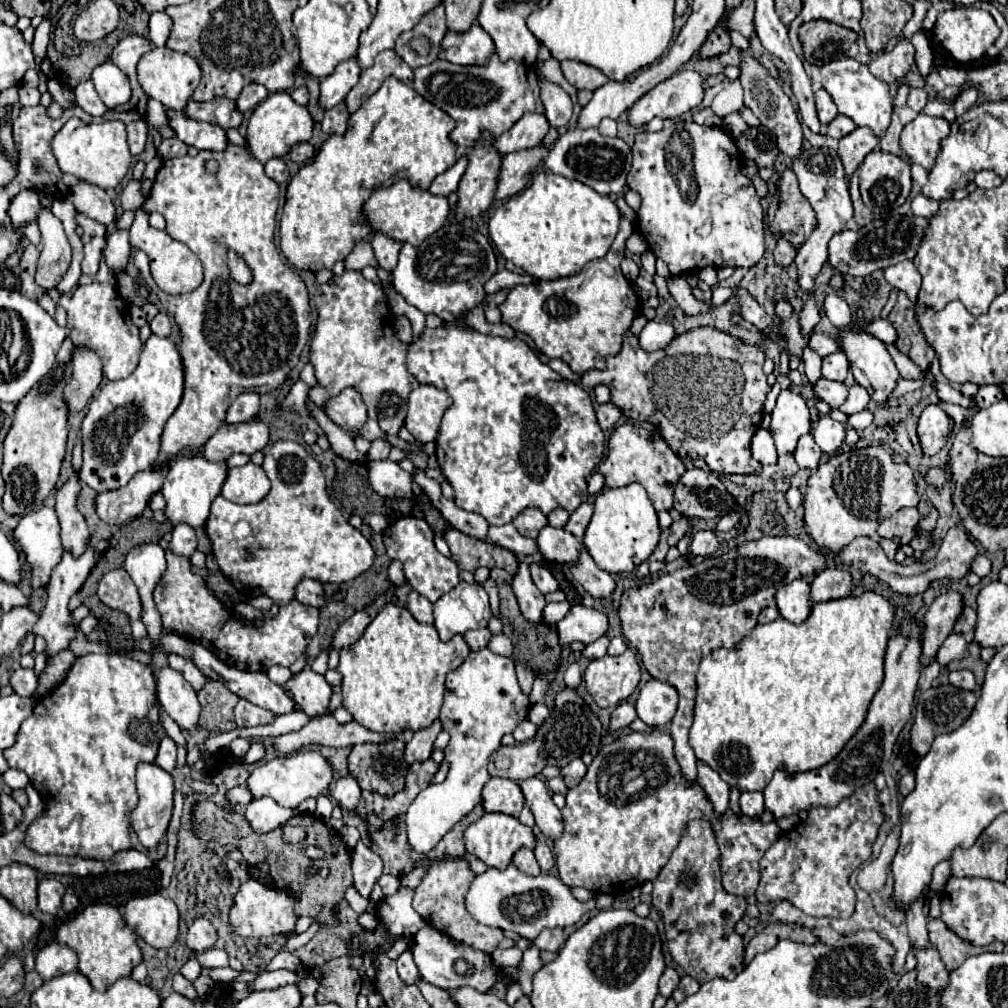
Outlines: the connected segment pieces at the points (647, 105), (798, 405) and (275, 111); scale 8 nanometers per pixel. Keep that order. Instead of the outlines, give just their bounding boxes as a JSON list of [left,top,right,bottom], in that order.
[[628,71,704,127],[770,389,812,455],[246,91,314,165]]

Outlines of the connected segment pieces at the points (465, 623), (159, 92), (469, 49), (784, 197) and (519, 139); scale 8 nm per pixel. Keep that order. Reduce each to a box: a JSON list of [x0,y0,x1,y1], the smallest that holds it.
[[434,581,490,641],[138,47,200,109],[440,23,496,65],[768,169,816,247],[496,113,550,155]]

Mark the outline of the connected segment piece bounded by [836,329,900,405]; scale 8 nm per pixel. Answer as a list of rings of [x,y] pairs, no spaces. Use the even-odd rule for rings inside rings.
[[[838,329],[836,333],[836,339],[840,341],[840,349],[846,353],[848,361],[850,361],[850,371],[856,379],[858,385],[866,387],[870,399],[874,399],[878,405],[884,405],[886,403],[886,397],[894,391],[896,387],[896,381],[900,377],[886,345],[874,337],[872,333],[866,333],[866,331],[854,331],[854,329]]]

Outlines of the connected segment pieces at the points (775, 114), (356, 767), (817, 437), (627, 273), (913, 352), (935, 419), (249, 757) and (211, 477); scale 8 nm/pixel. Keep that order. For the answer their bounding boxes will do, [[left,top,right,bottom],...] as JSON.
[[740,55,802,157],[348,741,408,795],[812,417,846,455],[622,257,638,281],[886,293,936,371],[918,405,950,455],[244,743,266,763],[162,453,228,529]]

